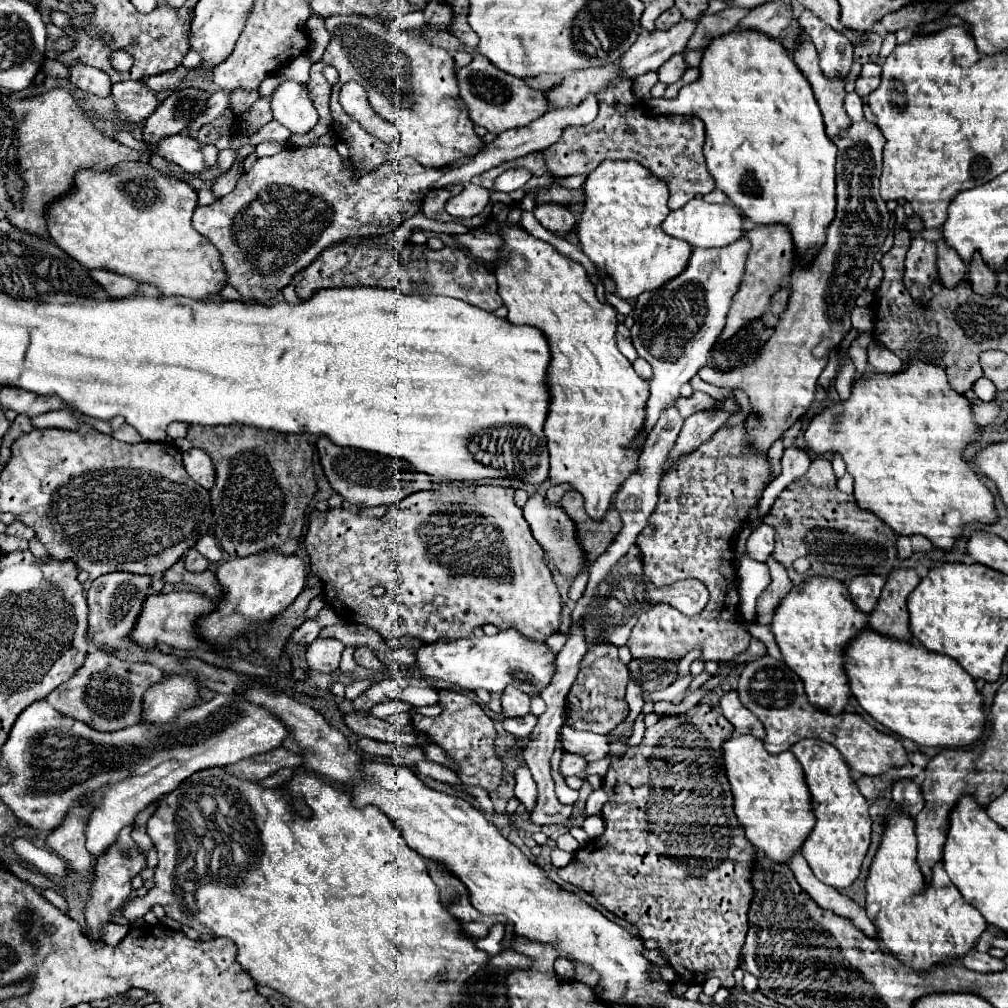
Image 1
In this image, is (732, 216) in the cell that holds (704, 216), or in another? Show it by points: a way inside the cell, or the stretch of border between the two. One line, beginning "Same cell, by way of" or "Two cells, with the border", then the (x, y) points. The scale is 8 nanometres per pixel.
Same cell, by way of (715, 226)

